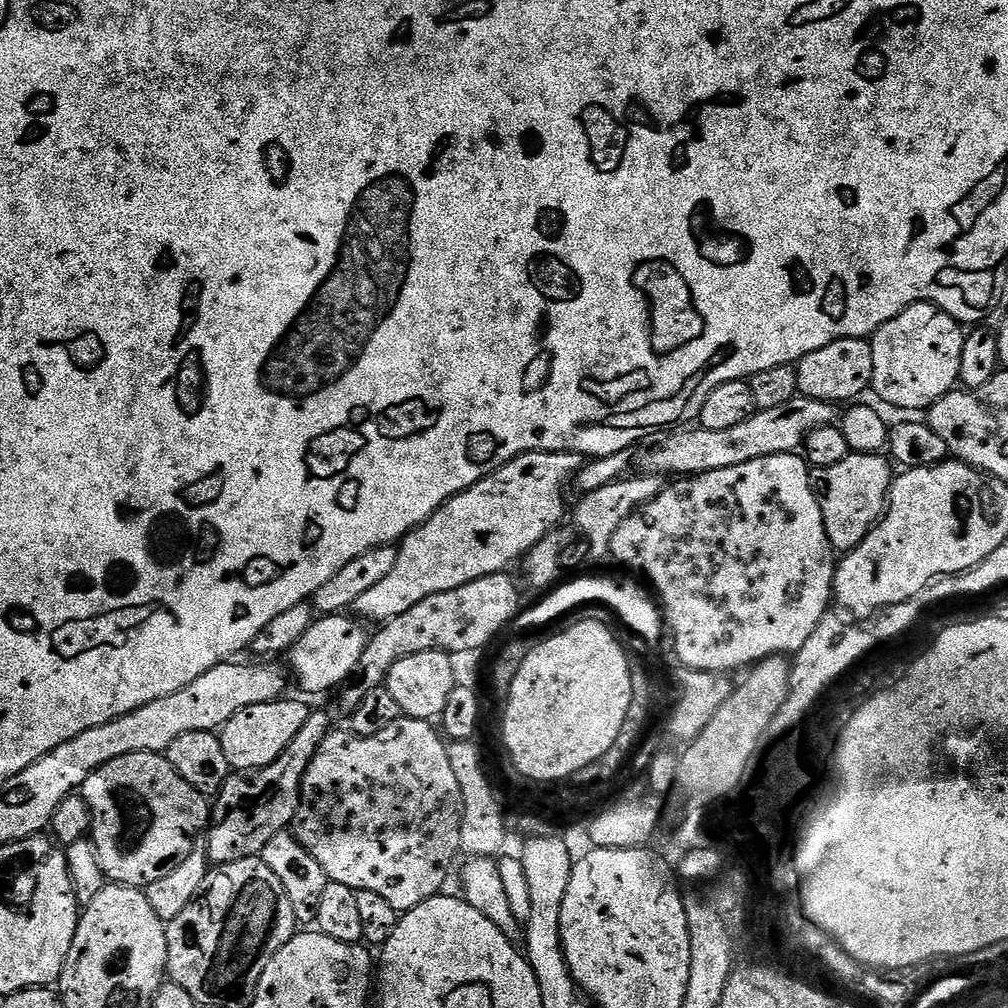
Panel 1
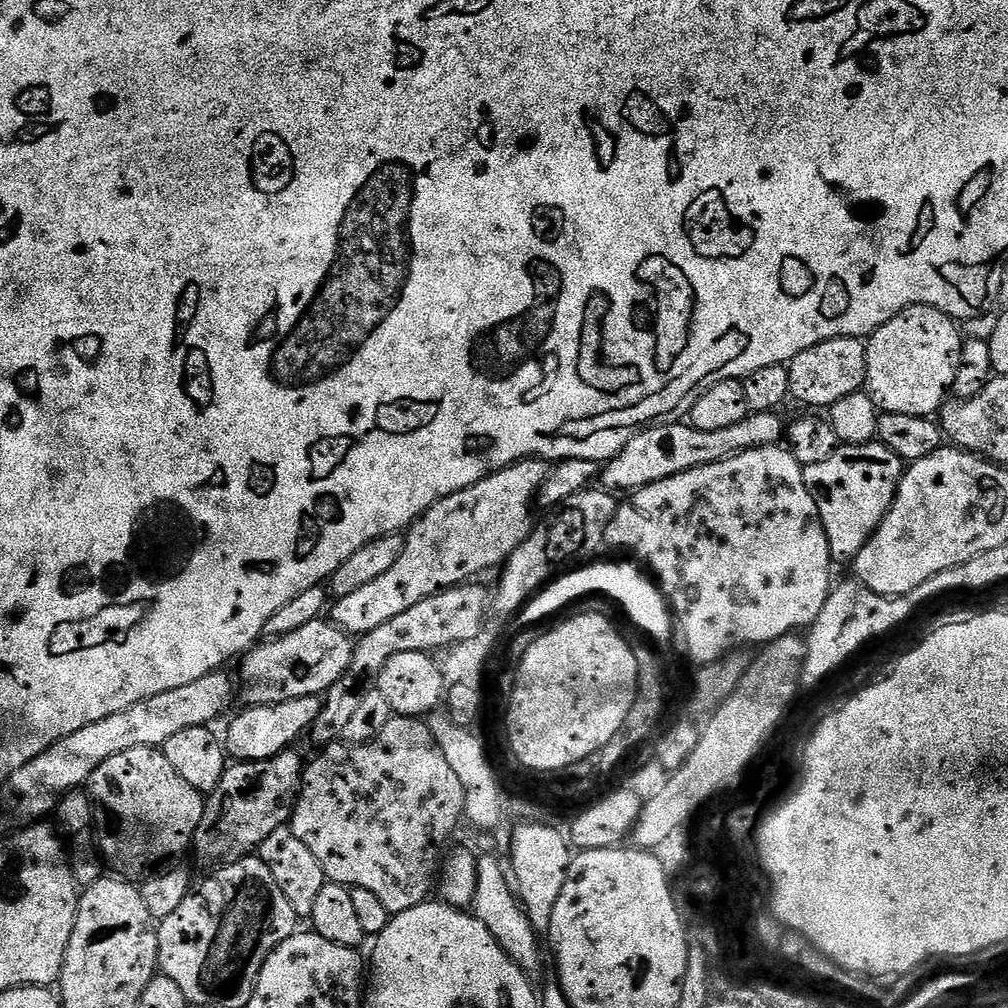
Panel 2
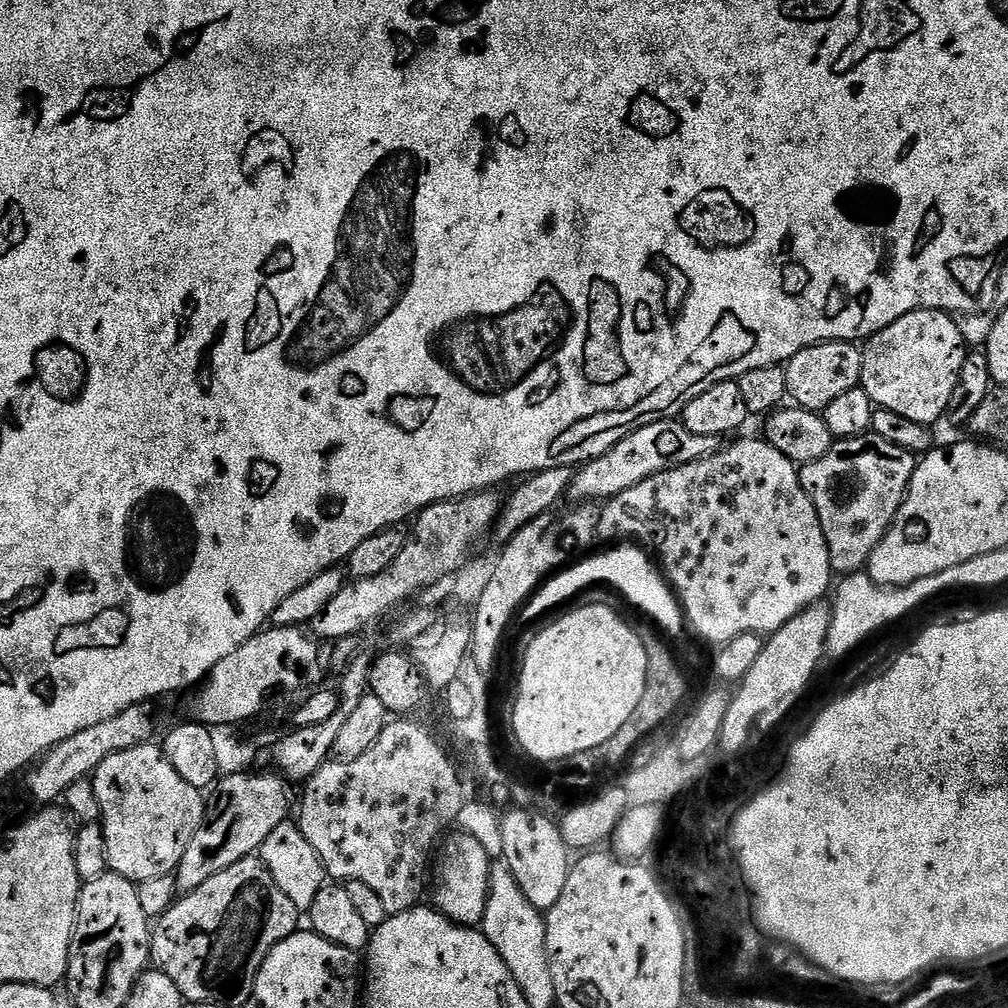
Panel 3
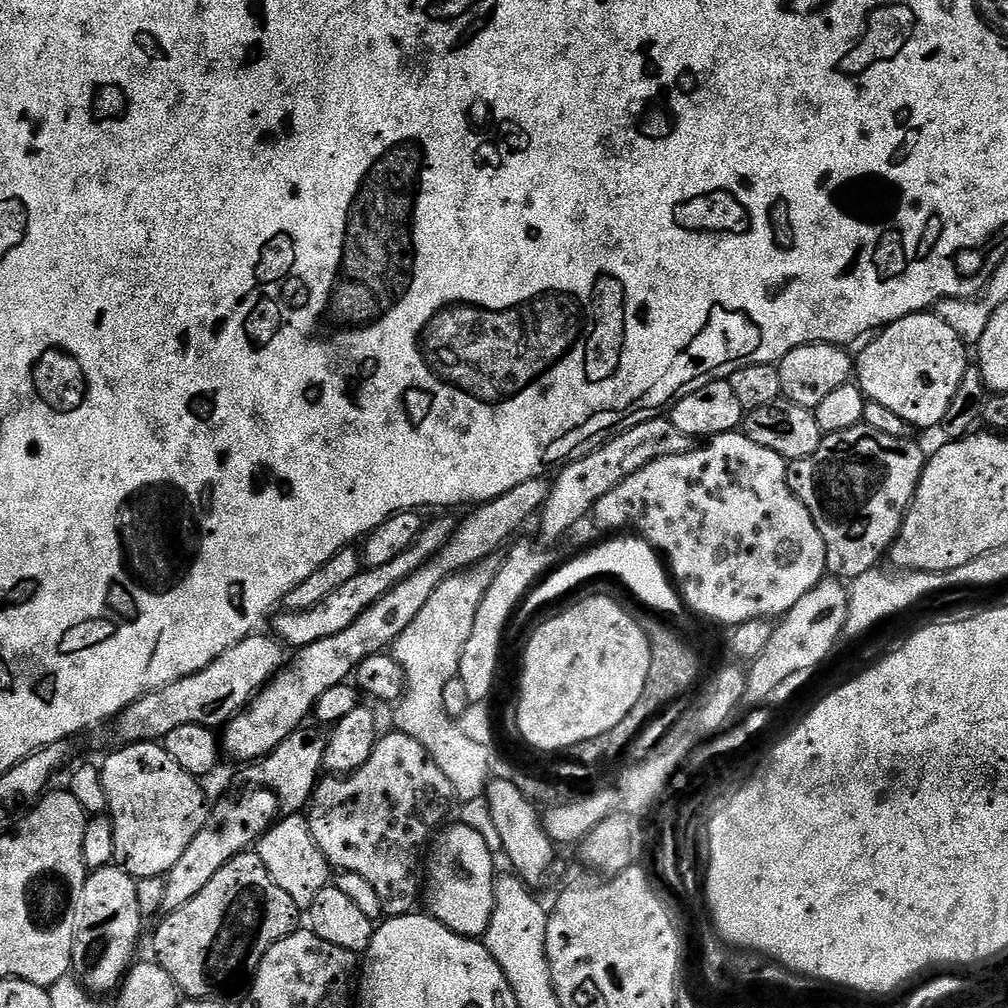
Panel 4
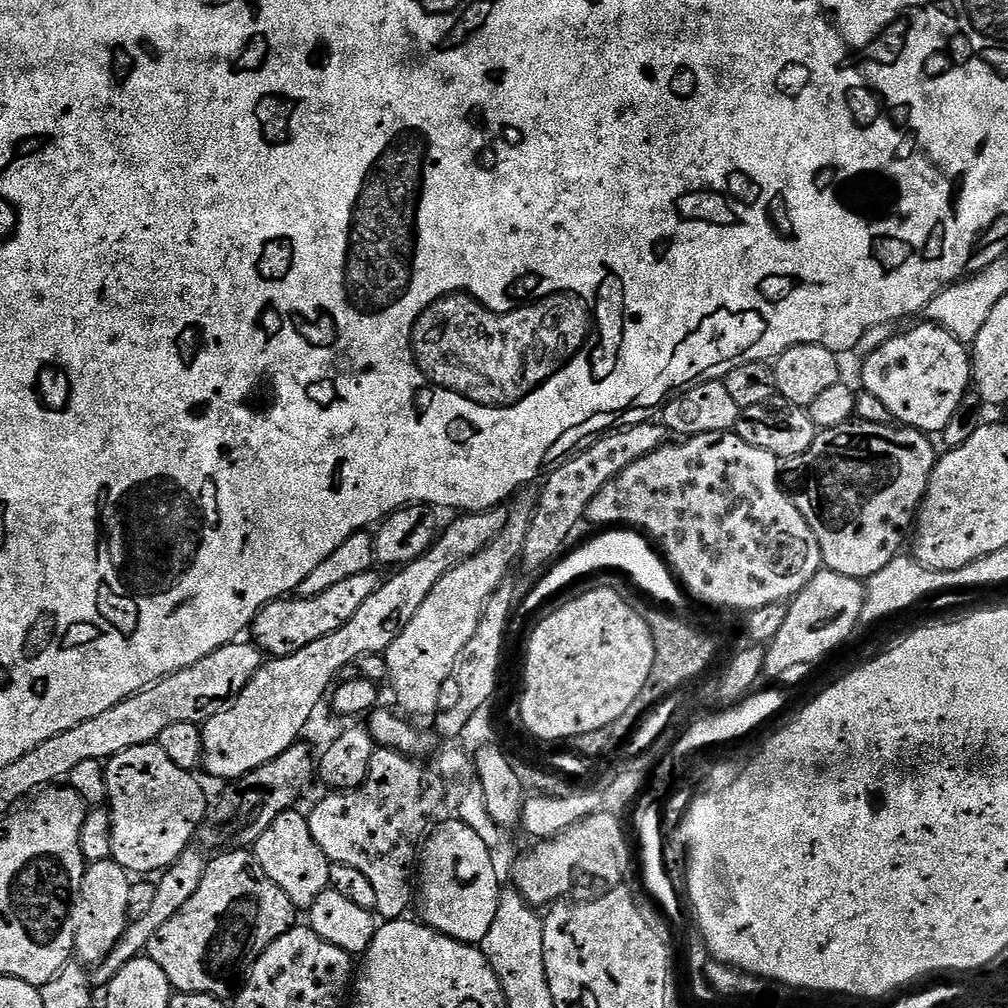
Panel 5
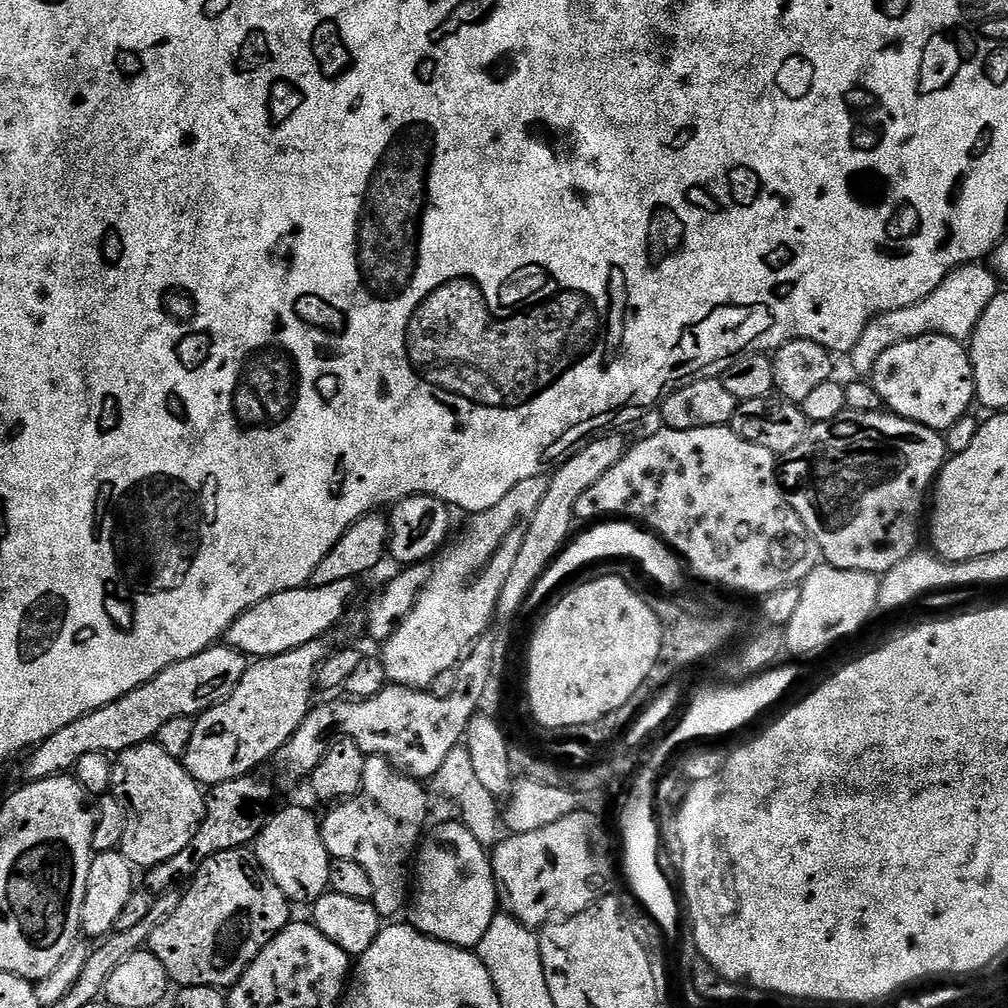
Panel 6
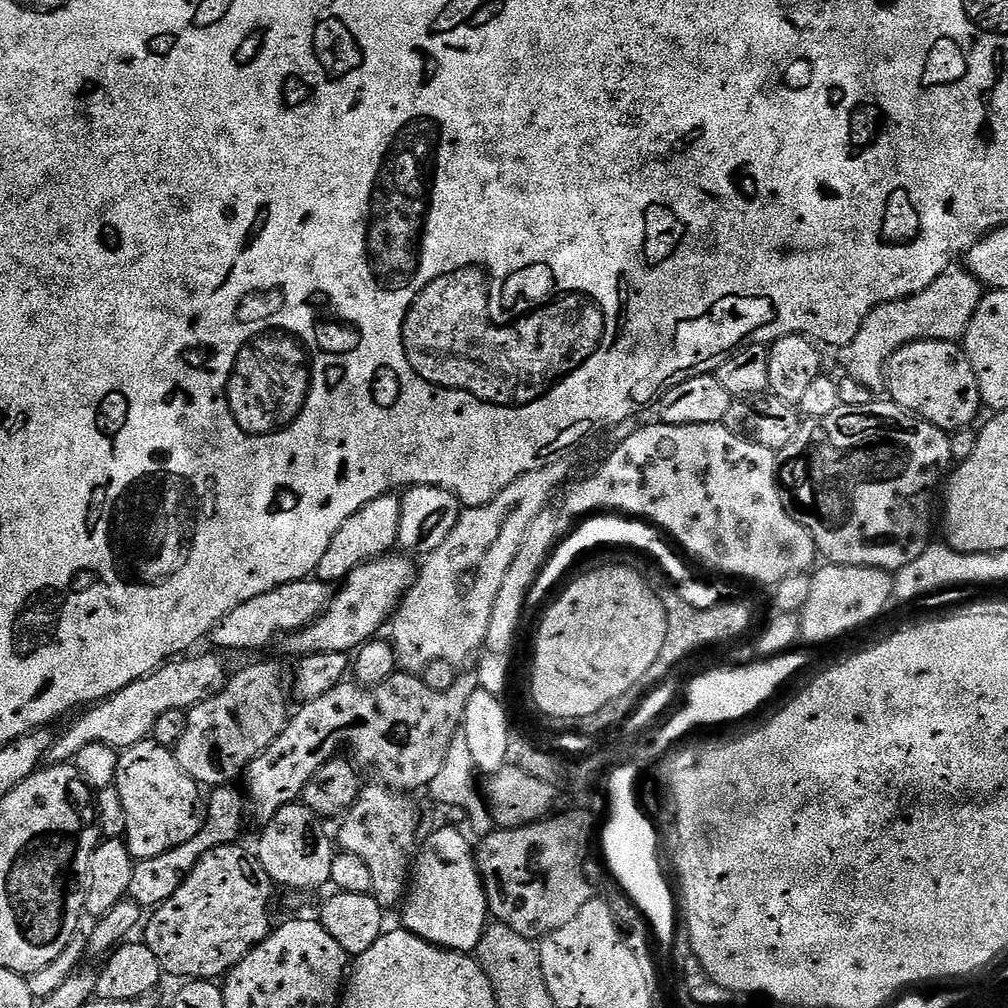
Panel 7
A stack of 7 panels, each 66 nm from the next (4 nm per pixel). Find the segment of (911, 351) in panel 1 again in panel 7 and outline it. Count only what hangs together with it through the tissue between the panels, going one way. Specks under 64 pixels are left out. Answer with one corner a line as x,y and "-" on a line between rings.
915,340
913,344
902,346
884,367
884,384
892,403
949,434
959,432
962,428
972,428
976,415
982,412
974,366
970,366
970,358
963,347
950,340

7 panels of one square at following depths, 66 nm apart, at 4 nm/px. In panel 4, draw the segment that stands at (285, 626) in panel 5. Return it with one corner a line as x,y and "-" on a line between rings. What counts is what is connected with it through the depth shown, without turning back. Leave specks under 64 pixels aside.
444,514
437,516
440,516
437,520
432,520
429,524
427,521
421,527
416,541
405,552
398,554
398,558
393,558
392,561
385,562
383,566
377,568
365,567
358,574
354,574
354,578
350,578
350,582
338,586
338,590
334,590
334,594
322,598
322,602
318,602
318,606
301,612
277,611
275,613
276,621
272,624
273,630
271,629
275,639
289,649
299,650
314,642
322,642
322,638
331,638
333,634
346,630
346,626
351,626
358,620
358,614
362,614
367,608
374,606
374,602
378,602
378,598
382,598
390,590
394,590
394,586
398,586
398,582
410,578
410,574
417,572
430,557
438,554
438,550
442,550
442,546
448,544
454,527
453,521
448,521
444,517
447,515

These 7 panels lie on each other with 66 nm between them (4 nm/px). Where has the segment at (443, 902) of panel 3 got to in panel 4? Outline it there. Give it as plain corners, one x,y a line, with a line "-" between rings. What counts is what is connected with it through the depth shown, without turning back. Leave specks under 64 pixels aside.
463,822
451,824
431,841
427,849
422,904
428,907
425,908
427,915
442,922
442,926
452,932
457,932
460,936
480,938
490,926
490,918
494,914
494,886
498,875
496,864
492,861
495,860
494,853
478,830

